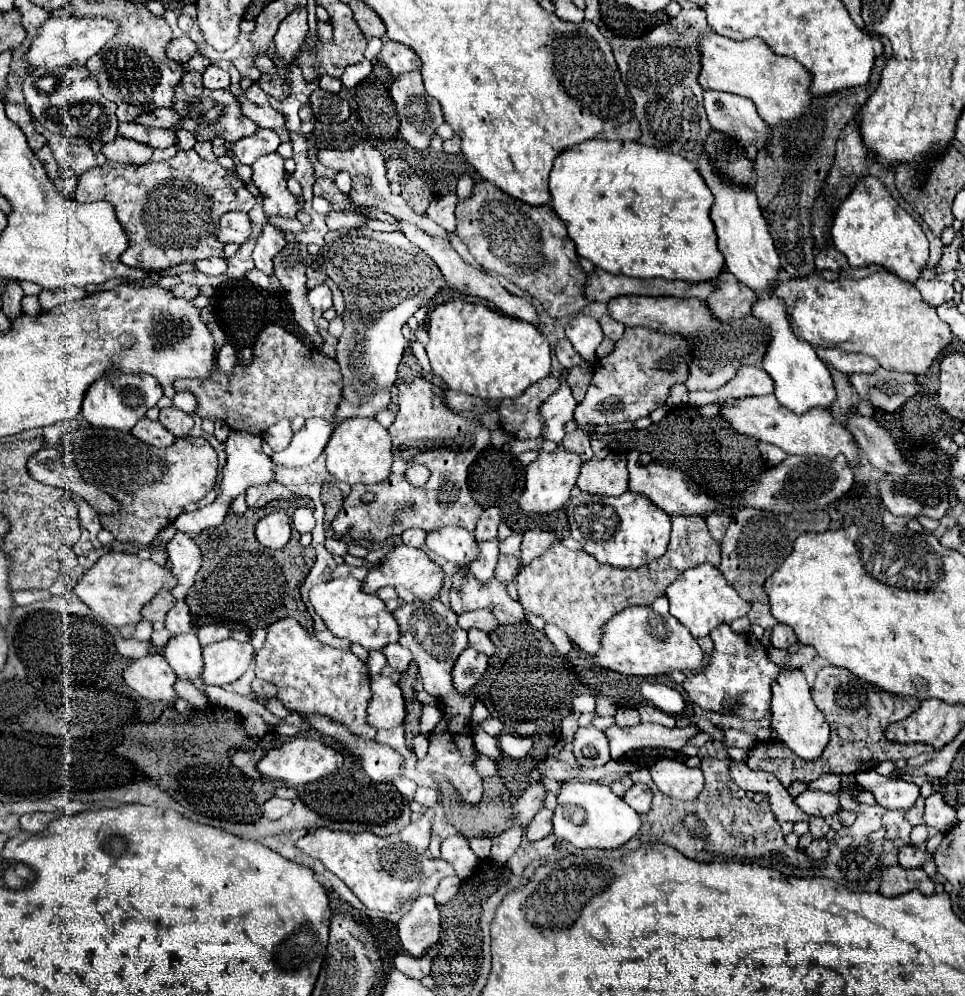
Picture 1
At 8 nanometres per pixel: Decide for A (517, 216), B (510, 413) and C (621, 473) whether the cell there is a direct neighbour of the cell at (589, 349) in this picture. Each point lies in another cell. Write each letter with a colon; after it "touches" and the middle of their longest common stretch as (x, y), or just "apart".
A: touches (574, 314)
B: apart
C: apart

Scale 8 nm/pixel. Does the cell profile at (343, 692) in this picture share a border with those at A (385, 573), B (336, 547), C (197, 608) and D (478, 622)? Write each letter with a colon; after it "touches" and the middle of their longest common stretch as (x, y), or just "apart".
A: apart
B: apart
C: touches (295, 619)
D: apart

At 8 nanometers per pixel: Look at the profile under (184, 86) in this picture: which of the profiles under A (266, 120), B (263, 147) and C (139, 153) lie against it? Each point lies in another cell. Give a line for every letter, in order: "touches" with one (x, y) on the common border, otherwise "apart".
A: touches (246, 115)
B: touches (248, 135)
C: apart

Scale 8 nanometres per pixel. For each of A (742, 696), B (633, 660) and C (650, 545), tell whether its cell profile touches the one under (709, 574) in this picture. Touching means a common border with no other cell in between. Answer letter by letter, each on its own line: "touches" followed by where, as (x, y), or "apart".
A: touches (717, 626)
B: touches (682, 624)
C: apart

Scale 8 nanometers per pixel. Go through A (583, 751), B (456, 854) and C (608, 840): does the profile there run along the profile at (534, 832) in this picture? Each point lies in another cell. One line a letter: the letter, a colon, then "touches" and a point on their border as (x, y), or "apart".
A: apart
B: apart
C: touches (552, 823)

